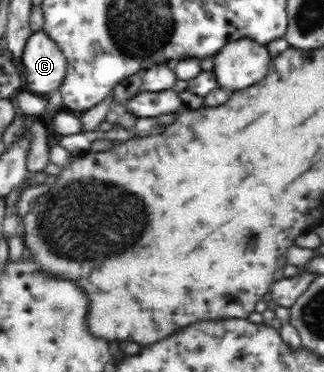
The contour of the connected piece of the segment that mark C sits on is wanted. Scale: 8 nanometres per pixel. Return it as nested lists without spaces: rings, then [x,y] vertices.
[[[42,30],[33,32],[28,38],[19,67],[24,70],[26,90],[48,94],[58,89],[65,79],[66,59],[56,42]]]

